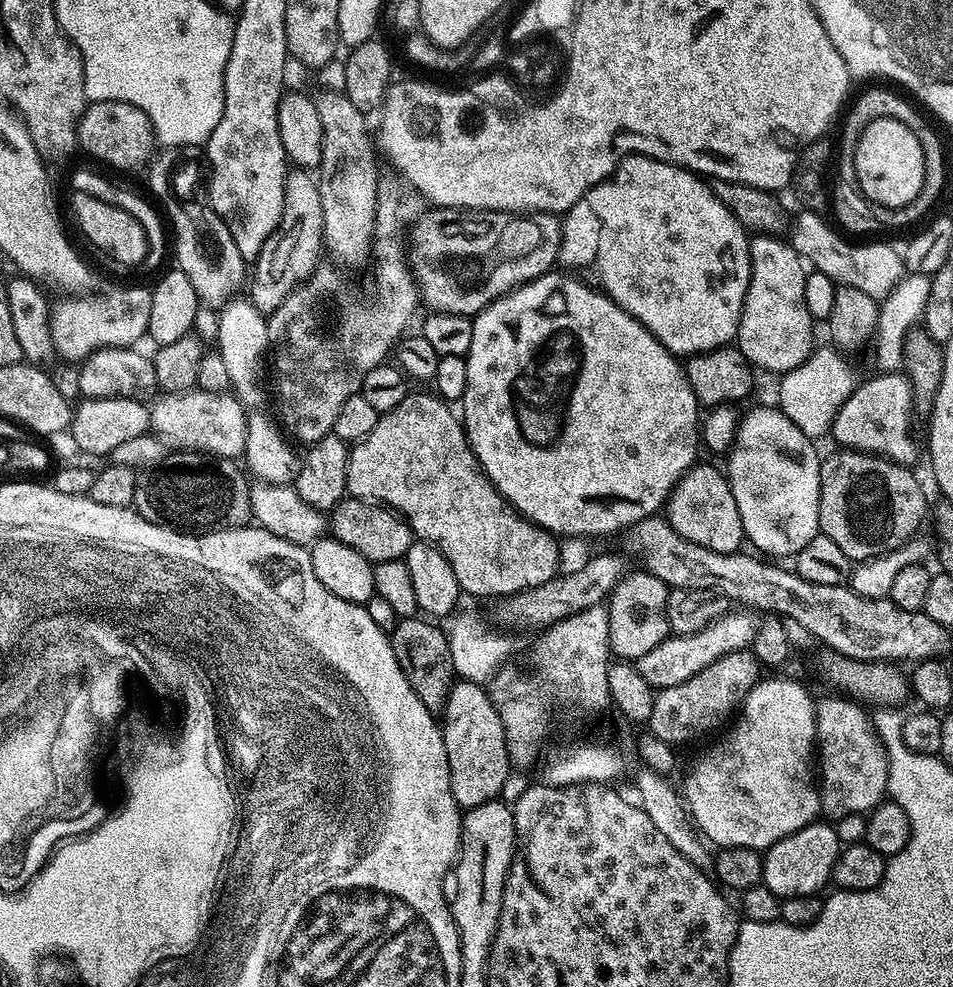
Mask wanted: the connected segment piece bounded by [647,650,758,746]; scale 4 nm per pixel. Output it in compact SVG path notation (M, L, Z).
M745 650L718 658L712 665L699 670L698 674L676 686L659 689L655 693L653 713L647 721L651 726L657 723L650 728L651 735L671 746L679 746L678 744L694 739L697 733L708 732L711 728L718 727L728 715L731 717L737 711L744 695L756 684L756 671L758 665L755 656L751 651Z

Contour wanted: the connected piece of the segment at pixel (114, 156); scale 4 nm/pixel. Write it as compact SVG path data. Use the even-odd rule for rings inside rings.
M98 100L85 107L84 115L80 117L80 122L76 125L76 138L81 149L85 148L94 159L101 160L102 163L109 164L112 168L136 168L139 164L147 165L154 156L152 148L157 147L150 118L146 118L146 114L138 110L138 106L130 106L126 102L113 100Z

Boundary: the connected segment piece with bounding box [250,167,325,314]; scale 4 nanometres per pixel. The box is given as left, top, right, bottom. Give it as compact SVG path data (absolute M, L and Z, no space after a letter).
M293 167L288 175L284 177L284 209L282 210L282 218L278 222L274 234L270 234L270 238L266 238L266 246L262 246L262 250L254 262L253 268L256 269L253 272L251 269L250 272L250 284L252 280L250 299L257 310L263 314L271 314L274 310L278 310L278 306L282 306L282 302L286 302L286 298L291 292L300 287L316 271L322 260L320 248L322 250L324 247L320 181L309 169Z

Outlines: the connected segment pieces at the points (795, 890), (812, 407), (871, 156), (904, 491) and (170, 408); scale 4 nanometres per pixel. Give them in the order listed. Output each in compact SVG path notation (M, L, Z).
M831 823L808 824L802 830L782 838L763 853L764 879L762 883L775 896L814 896L824 883L832 880L836 859L840 857L842 845L836 837L836 829Z
M817 347L794 370L783 373L780 380L780 401L778 407L780 411L802 430L812 441L819 441L819 436L827 437L832 431L832 423L838 414L838 410L850 398L850 394L857 386L858 377L854 369L848 365L848 360L843 351L835 347Z
M878 118L862 130L854 154L856 183L865 201L882 208L901 208L911 202L922 190L924 157L921 137L904 125L902 120Z
M836 450L833 456L825 455L820 462L820 532L839 546L853 562L869 560L884 552L892 552L917 535L928 500L924 488L916 481L911 467L893 464L877 456L867 456L864 452Z
M191 388L163 393L149 409L149 425L173 447L205 452L221 459L237 459L243 455L248 437L248 412L238 399L237 395L226 390L218 392Z

